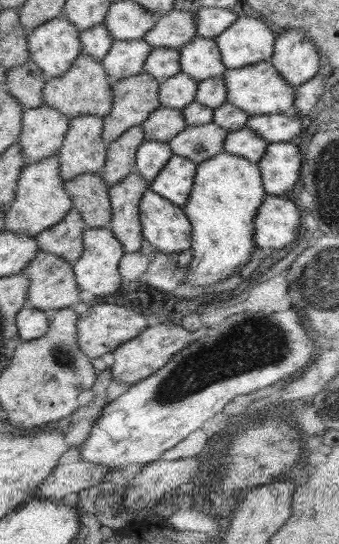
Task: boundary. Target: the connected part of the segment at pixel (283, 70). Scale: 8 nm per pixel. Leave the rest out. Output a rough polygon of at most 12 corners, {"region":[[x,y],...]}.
{"region":[[302,30],[275,40],[269,62],[297,88],[317,75],[318,51]]}

